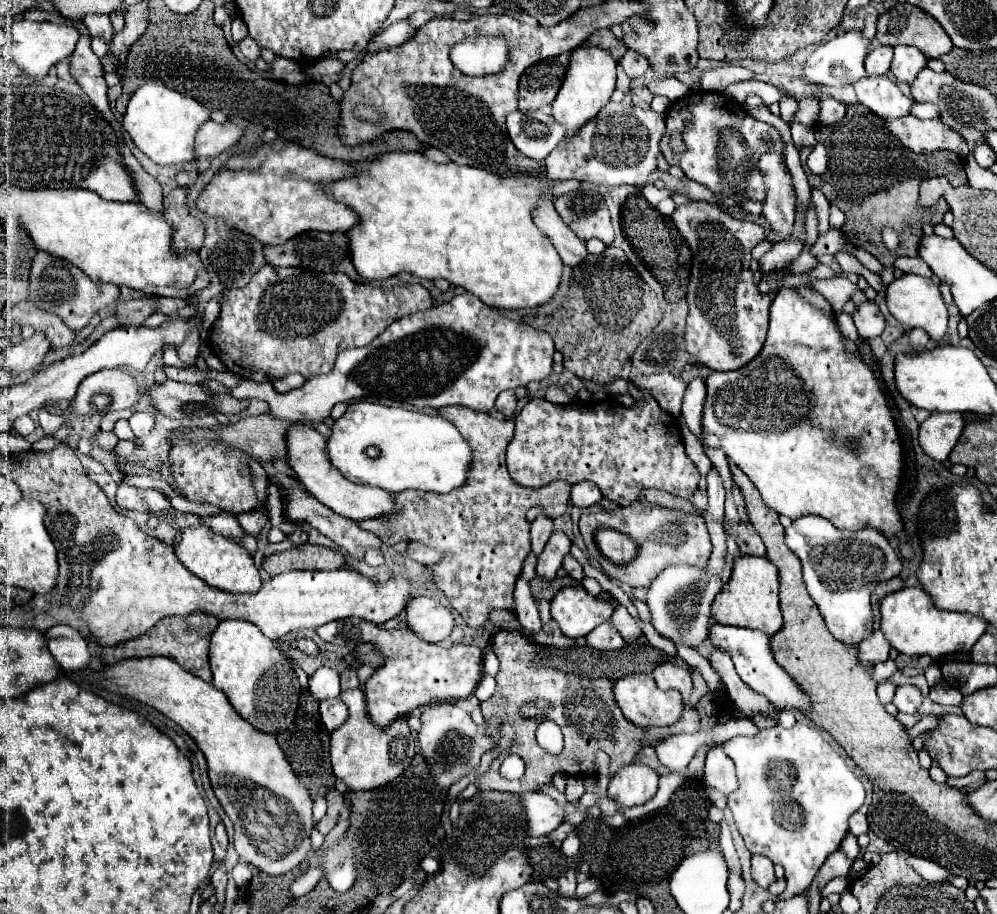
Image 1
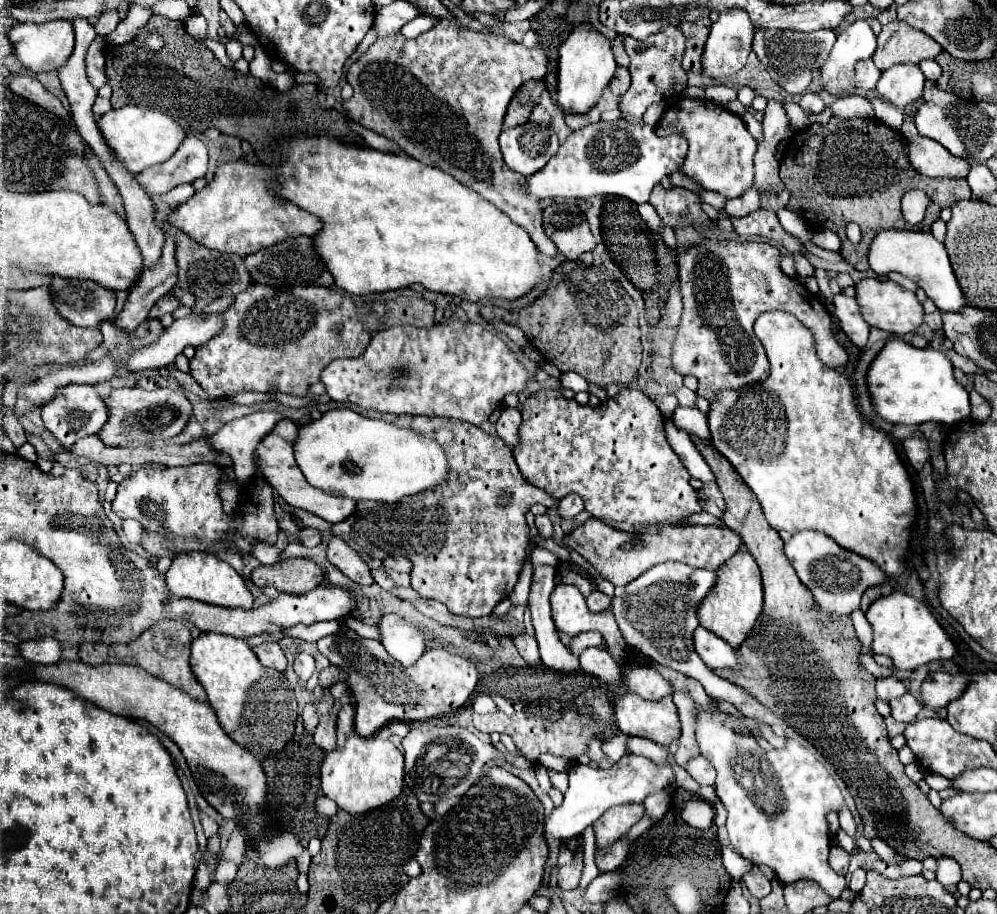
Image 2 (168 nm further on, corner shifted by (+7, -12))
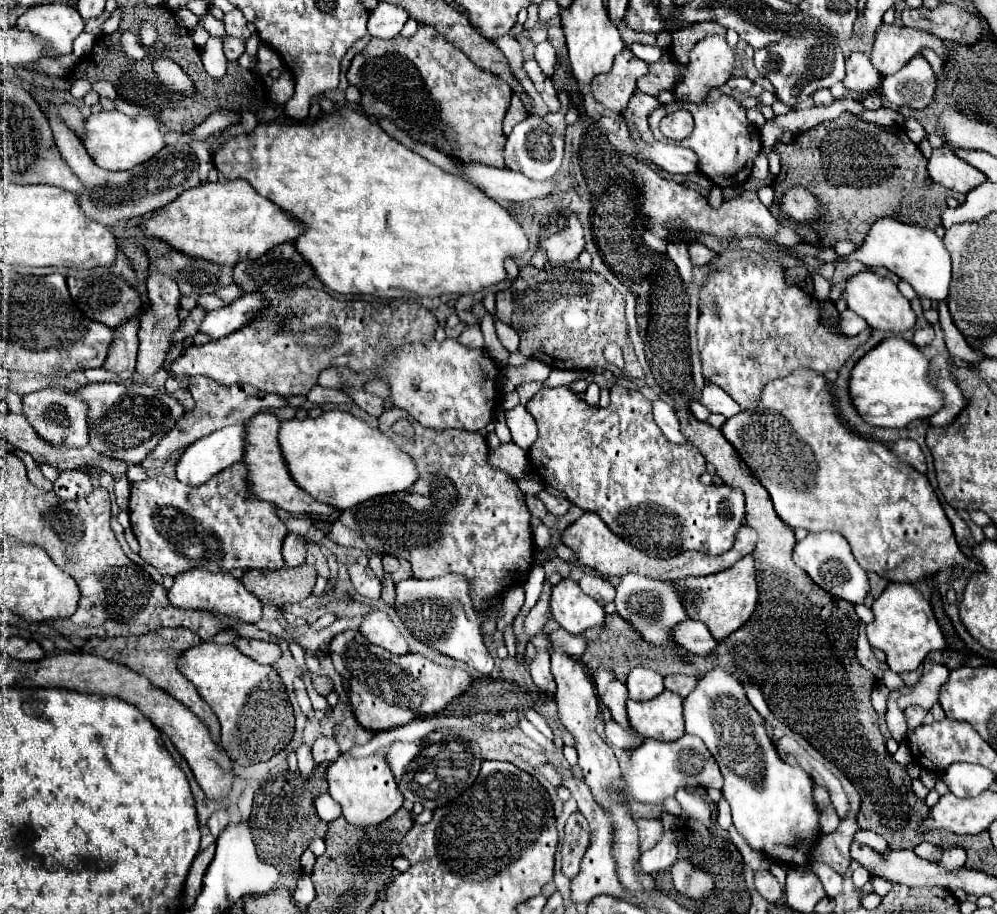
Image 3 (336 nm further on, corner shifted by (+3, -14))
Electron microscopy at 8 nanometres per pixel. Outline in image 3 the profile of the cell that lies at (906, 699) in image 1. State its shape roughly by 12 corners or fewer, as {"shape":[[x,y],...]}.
{"shape":[[909,706],[905,710],[909,728],[923,724],[927,710],[921,706]]}

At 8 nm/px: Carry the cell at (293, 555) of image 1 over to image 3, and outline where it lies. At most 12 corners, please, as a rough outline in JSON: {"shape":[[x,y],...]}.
{"shape":[[245,570],[241,582],[263,604],[305,600],[317,570]]}

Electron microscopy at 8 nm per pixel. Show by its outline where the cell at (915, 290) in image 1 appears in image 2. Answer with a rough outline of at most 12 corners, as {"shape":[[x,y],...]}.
{"shape":[[861,280],[865,322],[889,334],[917,332],[925,310],[915,292]]}

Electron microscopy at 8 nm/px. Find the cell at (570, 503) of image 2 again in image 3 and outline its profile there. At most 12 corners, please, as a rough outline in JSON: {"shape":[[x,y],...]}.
{"shape":[[539,492],[547,512],[563,516],[571,502],[567,498],[557,498],[553,494]]}

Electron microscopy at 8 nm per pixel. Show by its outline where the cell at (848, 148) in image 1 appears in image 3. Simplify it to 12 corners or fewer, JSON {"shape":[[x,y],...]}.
{"shape":[[851,112],[777,142],[775,198],[805,186],[805,244],[861,246],[885,216],[935,230],[945,200],[905,128]]}

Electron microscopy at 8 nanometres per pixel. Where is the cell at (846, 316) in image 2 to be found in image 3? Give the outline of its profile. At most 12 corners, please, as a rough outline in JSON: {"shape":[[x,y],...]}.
{"shape":[[843,310],[839,330],[845,336],[857,336],[869,328],[861,316]]}

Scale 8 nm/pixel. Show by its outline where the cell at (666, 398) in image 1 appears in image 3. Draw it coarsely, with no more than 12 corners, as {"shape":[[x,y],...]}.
{"shape":[[707,384],[699,400],[711,412],[731,418],[741,406],[719,386]]}

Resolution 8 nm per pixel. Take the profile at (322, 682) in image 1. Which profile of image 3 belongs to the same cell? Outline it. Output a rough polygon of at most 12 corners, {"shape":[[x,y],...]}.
{"shape":[[299,748],[299,774],[309,778],[313,770],[311,748]]}

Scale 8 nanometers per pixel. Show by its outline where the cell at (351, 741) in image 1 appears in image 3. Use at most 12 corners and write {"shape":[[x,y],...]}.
{"shape":[[339,756],[329,794],[353,826],[403,806],[383,756]]}

